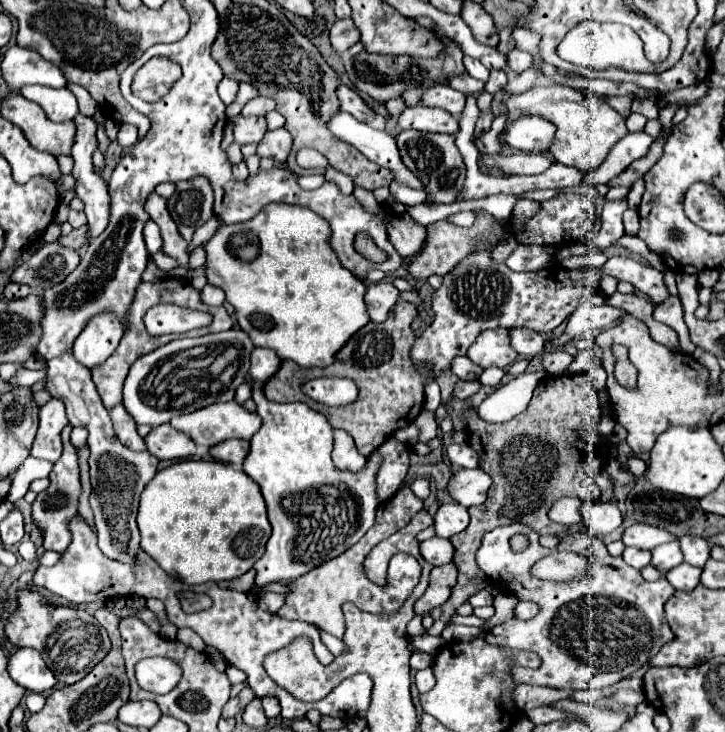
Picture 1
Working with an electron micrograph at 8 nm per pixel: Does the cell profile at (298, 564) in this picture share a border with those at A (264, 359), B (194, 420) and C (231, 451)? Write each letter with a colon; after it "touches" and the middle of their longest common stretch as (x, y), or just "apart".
A: touches (255, 379)
B: touches (260, 426)
C: touches (247, 455)

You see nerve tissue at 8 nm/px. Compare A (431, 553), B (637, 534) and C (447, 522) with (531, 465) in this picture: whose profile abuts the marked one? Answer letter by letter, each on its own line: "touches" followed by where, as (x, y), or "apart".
A: touches (454, 549)
B: apart
C: touches (465, 527)

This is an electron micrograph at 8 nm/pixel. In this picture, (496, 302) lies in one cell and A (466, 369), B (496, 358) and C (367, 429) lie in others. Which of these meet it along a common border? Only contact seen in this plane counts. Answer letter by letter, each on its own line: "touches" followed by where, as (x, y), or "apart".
A: touches (454, 357)
B: touches (484, 332)
C: touches (411, 353)

